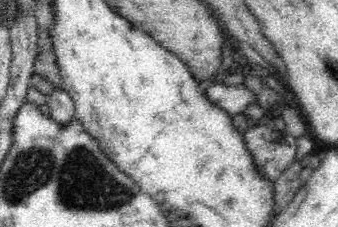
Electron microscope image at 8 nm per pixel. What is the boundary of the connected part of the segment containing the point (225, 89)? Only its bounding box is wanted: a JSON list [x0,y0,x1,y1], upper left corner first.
[206,84,257,114]

